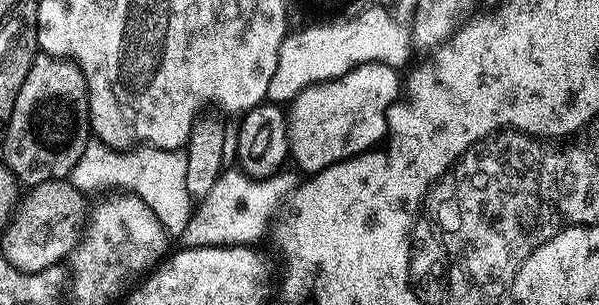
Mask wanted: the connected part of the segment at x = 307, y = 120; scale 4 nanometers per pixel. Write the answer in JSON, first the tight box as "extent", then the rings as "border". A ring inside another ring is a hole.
{"extent":[286,61,402,175],"border":[[[377,61],[369,65],[360,65],[357,69],[350,70],[349,73],[343,73],[340,77],[321,80],[319,83],[309,83],[292,98],[286,109],[288,119],[288,152],[291,160],[297,161],[302,168],[305,169],[305,174],[311,175],[319,173],[321,169],[325,169],[328,165],[333,165],[338,161],[344,160],[346,157],[354,157],[357,153],[364,153],[371,150],[373,147],[379,146],[385,140],[388,131],[388,108],[398,100],[402,93],[402,77],[399,77],[397,70],[391,65],[380,65]]]}

